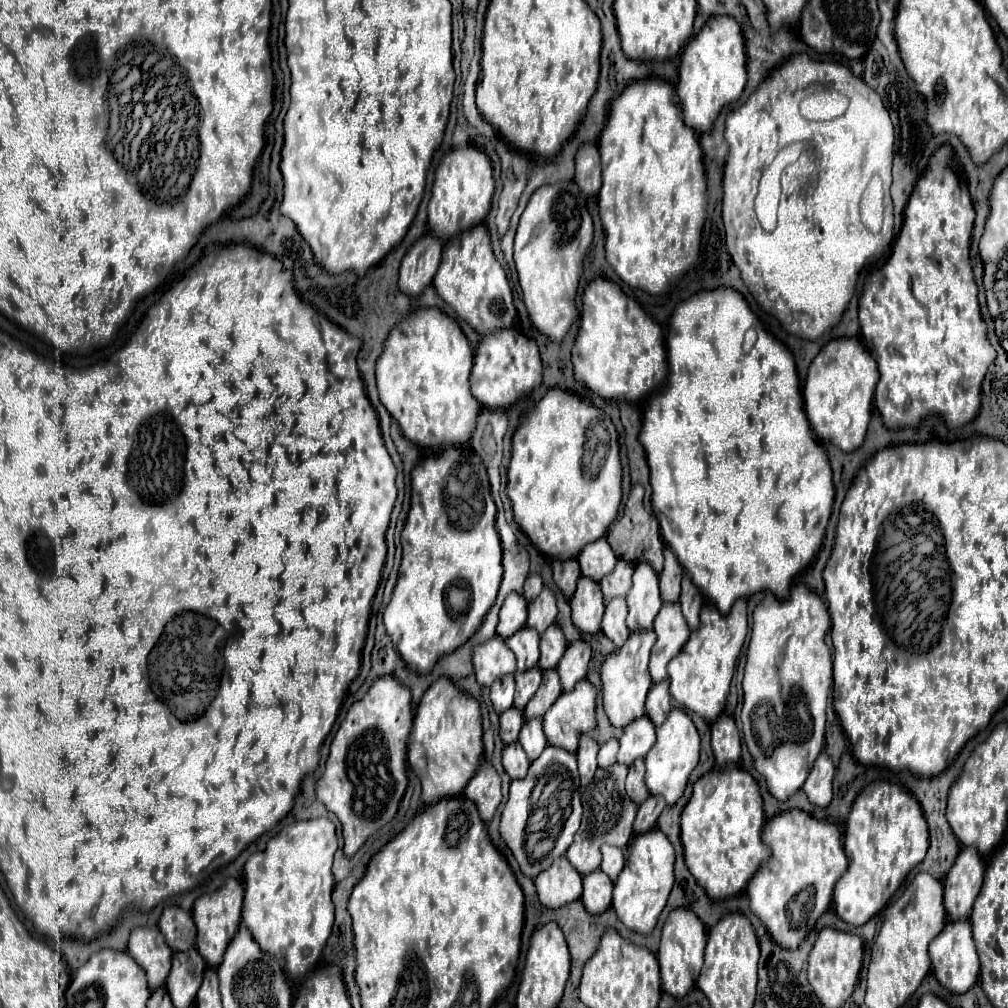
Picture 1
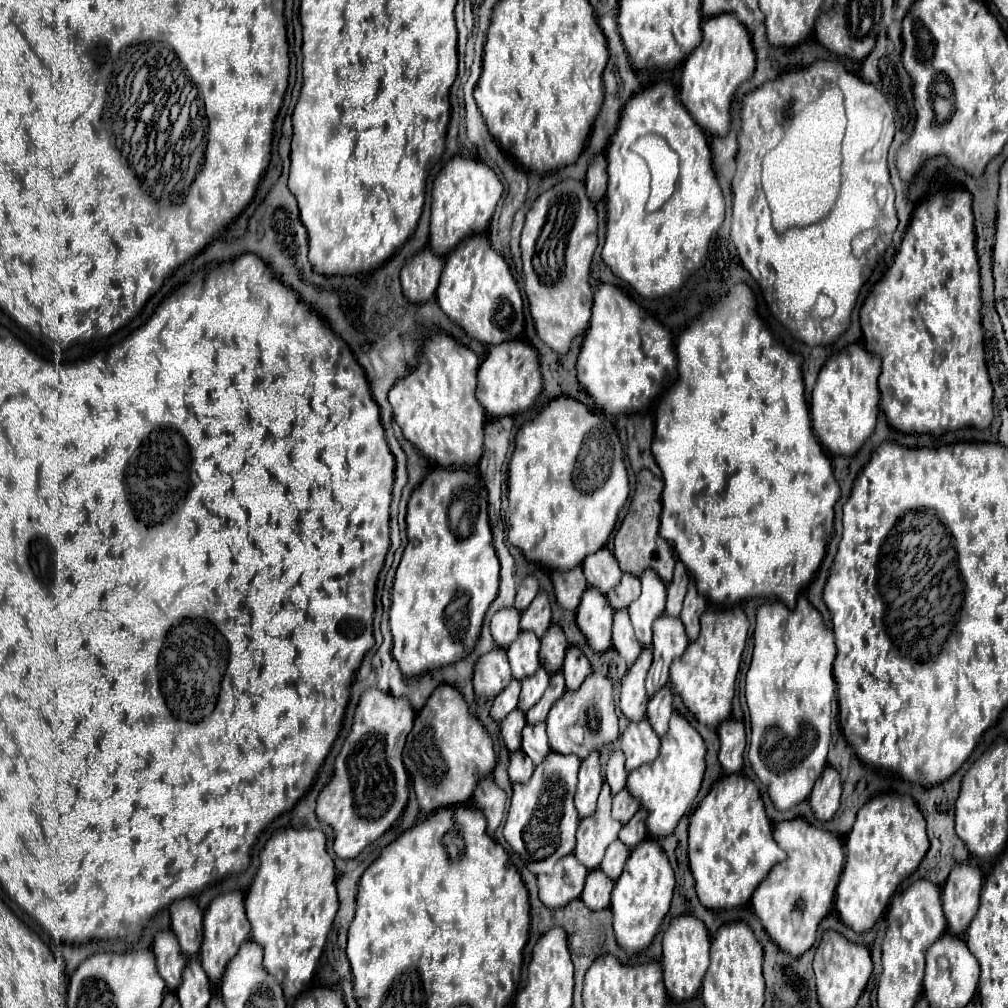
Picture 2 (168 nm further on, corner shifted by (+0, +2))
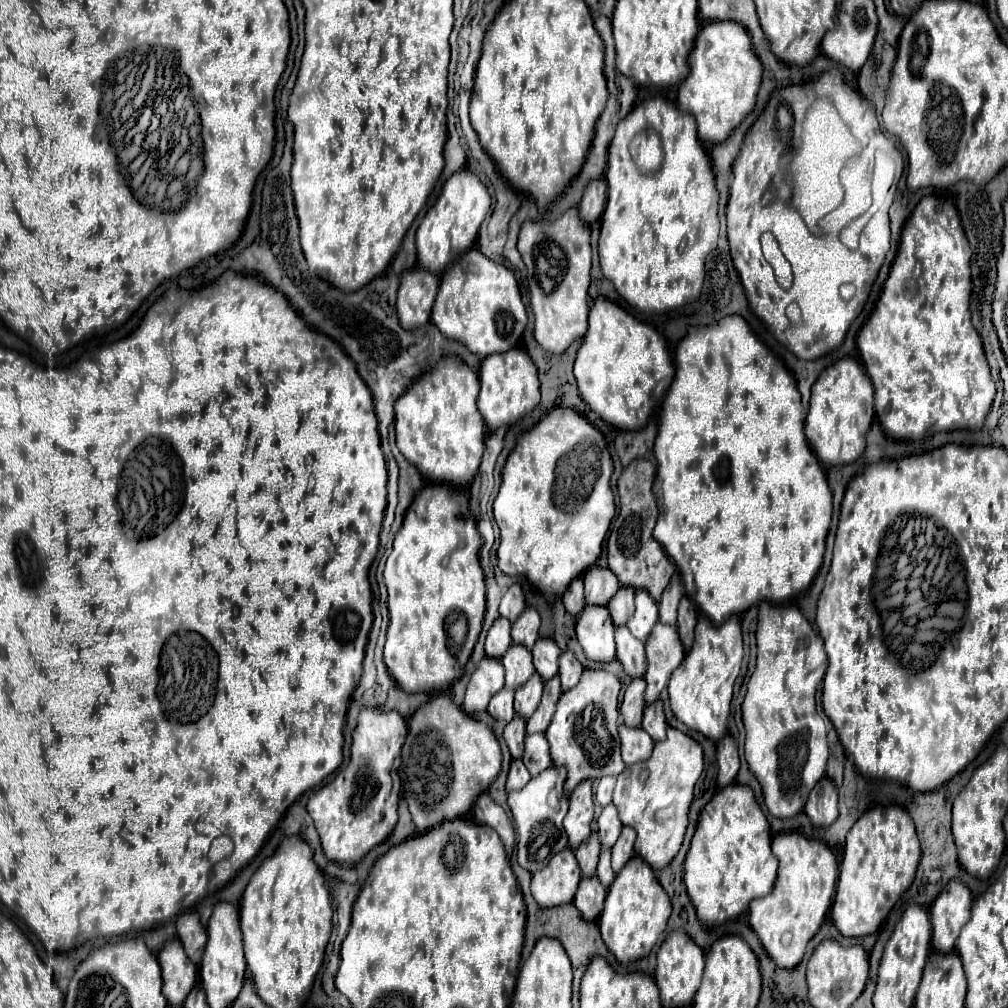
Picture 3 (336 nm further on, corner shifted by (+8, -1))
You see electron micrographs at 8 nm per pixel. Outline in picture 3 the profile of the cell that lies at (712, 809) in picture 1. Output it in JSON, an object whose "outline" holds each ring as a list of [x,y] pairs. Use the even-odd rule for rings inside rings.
{"outline":[[[734,783],[730,787],[720,789],[710,799],[710,803],[700,813],[700,821],[684,863],[684,885],[696,907],[696,915],[702,925],[714,927],[728,919],[734,919],[748,909],[754,897],[762,897],[774,891],[778,859],[770,851],[770,841],[772,841],[770,823],[748,785]]]}

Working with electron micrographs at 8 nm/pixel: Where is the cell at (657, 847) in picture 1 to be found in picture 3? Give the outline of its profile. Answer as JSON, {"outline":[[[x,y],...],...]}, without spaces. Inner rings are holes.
{"outline":[[[634,857],[622,871],[616,875],[614,883],[608,887],[608,897],[604,903],[604,911],[598,919],[602,939],[610,953],[616,957],[620,965],[628,965],[636,959],[646,957],[654,943],[658,941],[660,933],[666,929],[668,917],[672,911],[672,903],[668,893],[658,883],[654,871],[650,871],[648,863]]]}

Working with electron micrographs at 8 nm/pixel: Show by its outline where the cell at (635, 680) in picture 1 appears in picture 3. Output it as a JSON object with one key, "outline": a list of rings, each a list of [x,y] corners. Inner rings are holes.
{"outline":[[[634,679],[624,693],[624,701],[620,705],[622,711],[622,719],[626,727],[640,727],[642,723],[642,713],[644,713],[644,689],[646,689],[646,681],[644,679]]]}

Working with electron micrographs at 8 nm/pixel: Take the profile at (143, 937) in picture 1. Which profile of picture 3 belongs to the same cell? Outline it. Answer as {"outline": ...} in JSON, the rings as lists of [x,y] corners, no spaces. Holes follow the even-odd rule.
{"outline":[[[170,941],[160,953],[158,961],[162,963],[164,995],[170,1005],[182,1007],[188,993],[198,981],[198,967],[186,957],[180,941]]]}

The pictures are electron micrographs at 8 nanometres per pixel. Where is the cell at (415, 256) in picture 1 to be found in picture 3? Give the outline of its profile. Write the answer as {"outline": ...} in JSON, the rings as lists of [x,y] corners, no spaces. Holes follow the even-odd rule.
{"outline":[[[420,267],[406,271],[402,275],[402,285],[398,289],[398,317],[400,325],[408,331],[430,321],[430,311],[434,305],[434,295],[438,291],[440,277],[422,271]]]}

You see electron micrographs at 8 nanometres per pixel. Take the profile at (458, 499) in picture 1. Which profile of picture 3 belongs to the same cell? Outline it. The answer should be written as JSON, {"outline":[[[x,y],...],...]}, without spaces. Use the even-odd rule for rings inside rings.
{"outline":[[[430,485],[414,497],[406,511],[404,523],[396,533],[394,549],[384,571],[390,611],[384,661],[396,685],[400,685],[406,693],[436,691],[452,685],[464,673],[472,653],[472,643],[478,641],[482,631],[486,611],[486,583],[484,571],[478,563],[482,539],[476,529],[476,519],[470,515],[468,497],[462,491],[452,491],[448,485]]]}

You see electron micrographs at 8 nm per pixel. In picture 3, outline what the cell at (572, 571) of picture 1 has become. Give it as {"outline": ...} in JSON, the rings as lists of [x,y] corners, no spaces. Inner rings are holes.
{"outline":[[[574,579],[570,583],[568,591],[562,597],[562,603],[564,603],[566,611],[570,611],[574,617],[578,617],[584,611],[586,601],[584,601],[584,585],[582,585],[582,579]]]}

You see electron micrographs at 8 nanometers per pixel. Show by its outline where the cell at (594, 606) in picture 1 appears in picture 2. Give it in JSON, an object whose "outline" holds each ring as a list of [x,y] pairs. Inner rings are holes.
{"outline":[[[586,588],[576,610],[576,624],[596,652],[612,648],[612,614],[606,596],[598,588]]]}

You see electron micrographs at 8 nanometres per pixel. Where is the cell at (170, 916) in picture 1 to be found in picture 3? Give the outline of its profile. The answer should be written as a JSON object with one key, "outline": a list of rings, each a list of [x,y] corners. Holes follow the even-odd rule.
{"outline":[[[186,911],[186,915],[178,917],[176,927],[178,927],[178,939],[182,941],[186,955],[198,965],[202,961],[204,947],[206,947],[206,941],[208,941],[206,927],[200,923],[198,913]]]}

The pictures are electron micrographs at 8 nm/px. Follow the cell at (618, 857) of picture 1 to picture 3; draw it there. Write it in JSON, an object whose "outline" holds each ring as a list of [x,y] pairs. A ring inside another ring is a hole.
{"outline":[[[602,849],[600,853],[600,863],[598,863],[598,879],[604,887],[608,887],[614,881],[614,871],[610,867],[610,849]]]}

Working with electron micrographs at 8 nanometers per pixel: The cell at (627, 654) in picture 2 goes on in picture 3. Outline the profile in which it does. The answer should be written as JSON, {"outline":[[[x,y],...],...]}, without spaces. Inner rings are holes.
{"outline":[[[616,627],[616,649],[618,661],[630,677],[644,677],[646,673],[646,651],[644,641],[636,639],[628,627]]]}

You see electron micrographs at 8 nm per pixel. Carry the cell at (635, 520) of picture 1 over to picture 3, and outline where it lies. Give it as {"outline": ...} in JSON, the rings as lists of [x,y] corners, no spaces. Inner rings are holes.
{"outline":[[[634,459],[618,479],[618,499],[620,499],[620,513],[612,523],[612,531],[608,537],[608,567],[618,577],[622,587],[632,587],[640,591],[648,591],[654,601],[662,597],[672,573],[674,563],[662,549],[658,541],[652,537],[652,529],[658,521],[658,505],[652,493],[654,483],[654,465],[648,459]]]}

